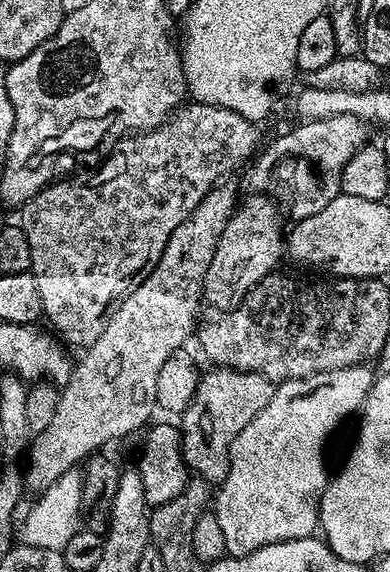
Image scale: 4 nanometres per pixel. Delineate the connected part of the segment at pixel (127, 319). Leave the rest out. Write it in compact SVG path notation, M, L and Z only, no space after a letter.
M235 178L220 180L209 190L209 194L205 194L205 198L201 198L193 214L189 214L189 218L185 218L185 222L181 222L181 226L177 226L173 234L169 234L169 242L165 242L165 250L149 278L145 278L145 282L141 282L141 286L137 286L137 290L127 295L112 311L97 342L93 342L84 351L87 353L77 360L71 369L70 378L62 385L57 411L53 413L49 426L35 436L28 447L25 480L30 487L31 484L36 490L49 487L53 482L57 482L57 478L61 478L61 474L72 471L80 462L86 461L87 457L106 449L103 447L110 440L119 440L122 436L137 431L139 427L142 429L152 419L150 416L157 412L157 374L161 374L161 366L169 362L171 355L186 345L183 343L186 342L187 335L196 331L195 315L198 314L203 300L203 283L209 264L213 261L221 234L236 212L240 200L239 184Z

